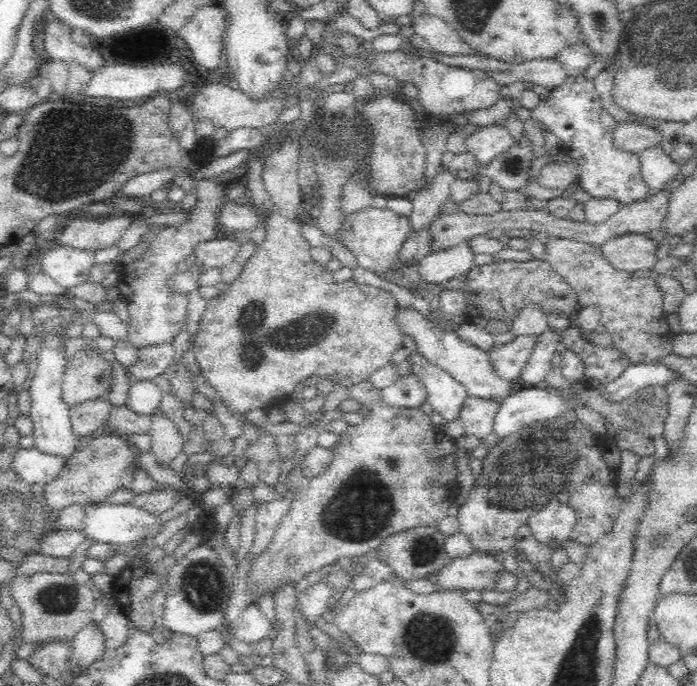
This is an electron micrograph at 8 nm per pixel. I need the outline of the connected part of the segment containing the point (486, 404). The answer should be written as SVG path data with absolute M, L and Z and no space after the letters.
M466 398L458 418L463 426L463 434L482 439L494 433L494 418L499 409L500 405L495 400Z

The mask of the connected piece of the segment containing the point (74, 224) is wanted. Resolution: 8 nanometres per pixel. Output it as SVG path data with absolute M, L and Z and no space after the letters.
M73 214L68 226L56 231L54 245L67 246L78 250L102 250L117 244L124 232L131 226L133 217L122 214L121 218L90 220Z

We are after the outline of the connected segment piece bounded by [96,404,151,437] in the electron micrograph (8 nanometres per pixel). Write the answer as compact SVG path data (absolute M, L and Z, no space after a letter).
M125 405L112 406L108 422L101 427L96 434L104 434L106 431L113 431L116 434L131 436L134 434L146 434L151 429L149 415L136 413Z

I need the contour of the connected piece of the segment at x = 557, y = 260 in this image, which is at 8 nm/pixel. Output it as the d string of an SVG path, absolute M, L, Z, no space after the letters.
M548 236L546 244L546 260L552 268L577 292L578 307L594 304L600 307L601 324L606 326L605 334L610 344L620 350L630 361L644 363L650 360L642 346L654 334L672 336L667 321L668 313L662 310L661 292L651 277L640 278L616 270L601 253L597 246L566 237Z

